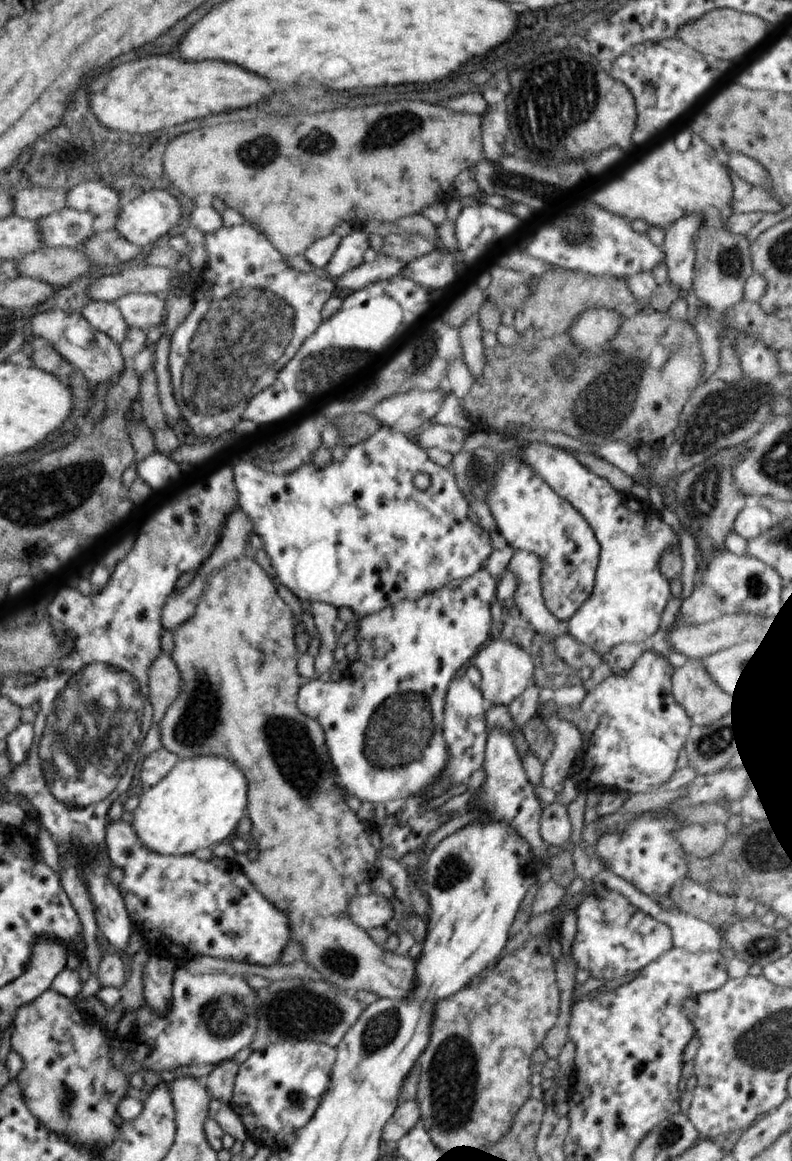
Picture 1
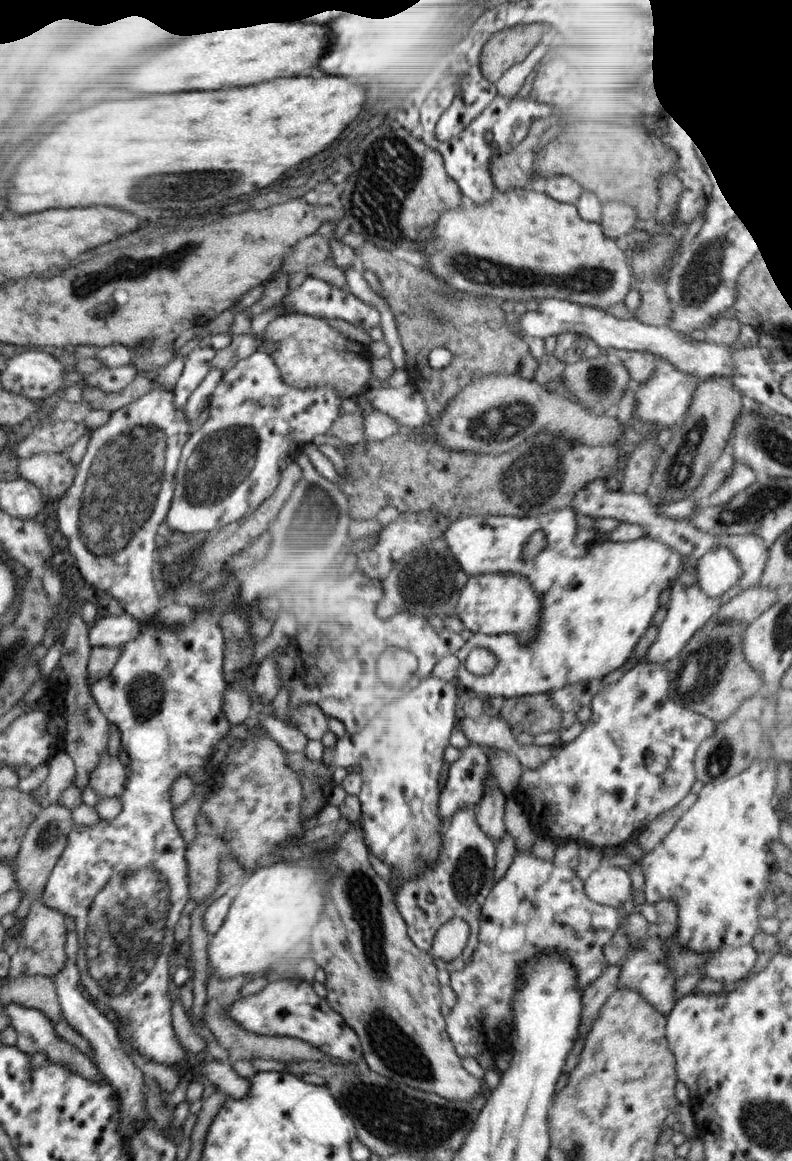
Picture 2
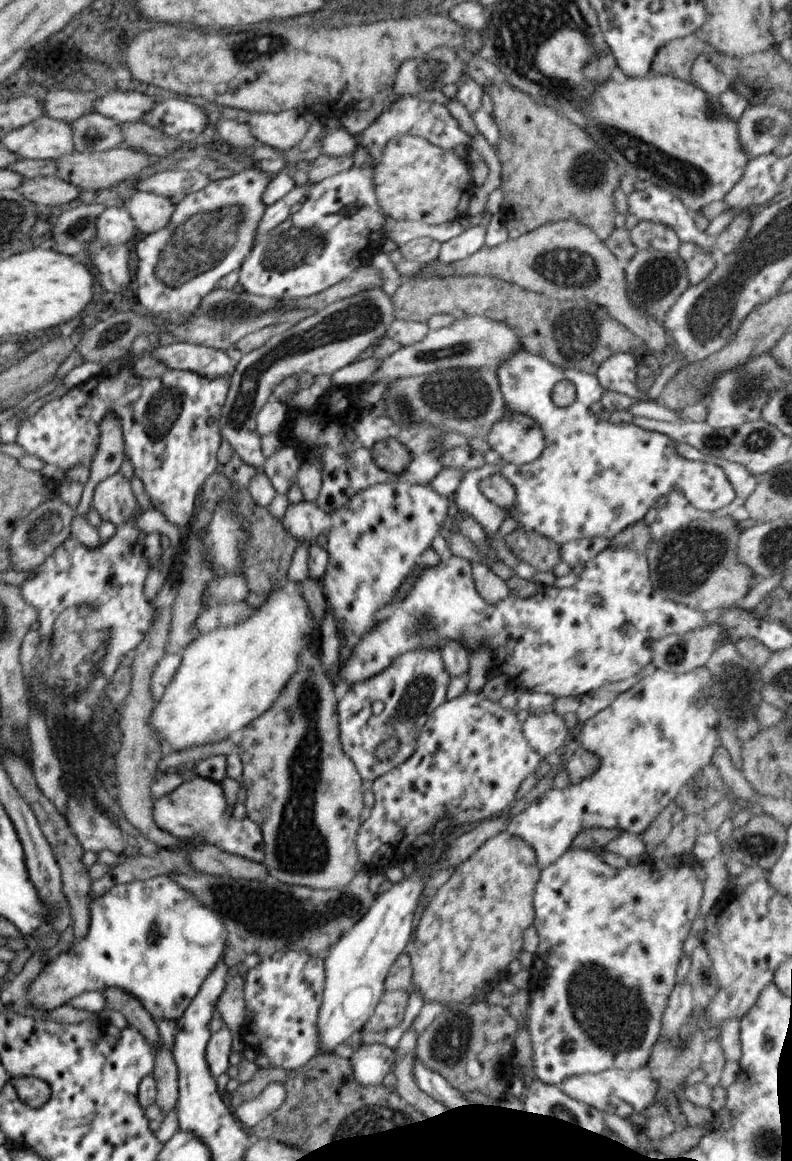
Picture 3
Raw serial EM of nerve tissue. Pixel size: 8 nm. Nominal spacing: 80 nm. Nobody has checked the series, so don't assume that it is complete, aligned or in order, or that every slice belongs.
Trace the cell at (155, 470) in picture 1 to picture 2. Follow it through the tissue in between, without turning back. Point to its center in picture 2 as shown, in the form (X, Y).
(117, 631)

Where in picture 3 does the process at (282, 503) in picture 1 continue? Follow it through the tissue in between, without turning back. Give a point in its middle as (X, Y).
(350, 418)

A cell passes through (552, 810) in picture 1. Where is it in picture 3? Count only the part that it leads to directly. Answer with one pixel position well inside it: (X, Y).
(546, 732)

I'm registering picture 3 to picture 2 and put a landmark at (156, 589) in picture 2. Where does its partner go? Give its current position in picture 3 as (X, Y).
(199, 328)

